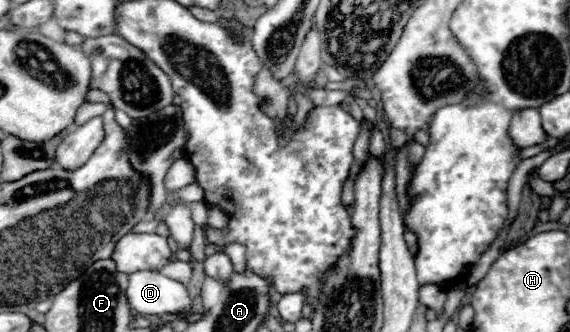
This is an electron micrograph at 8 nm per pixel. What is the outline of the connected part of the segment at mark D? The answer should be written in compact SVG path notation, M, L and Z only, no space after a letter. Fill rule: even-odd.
M151 270L129 274L127 300L131 308L143 316L185 314L193 308L193 298L181 282Z

